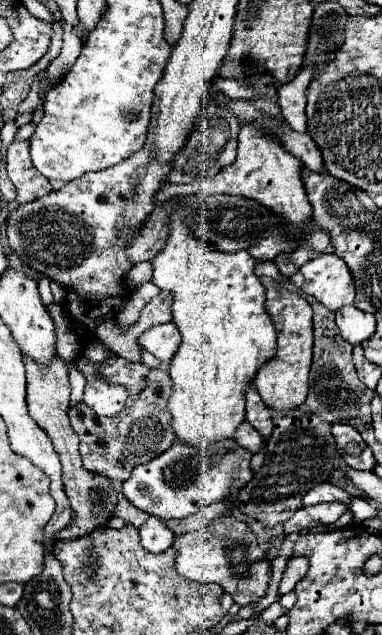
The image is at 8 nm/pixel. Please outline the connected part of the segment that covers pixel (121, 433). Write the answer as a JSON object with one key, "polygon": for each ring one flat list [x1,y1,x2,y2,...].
{"polygon":[[110,357,108,363,100,367,100,373,106,375,110,383,120,383,128,389,128,401,122,413,116,417,98,417,84,403,72,407,68,411,70,425,80,439,80,455,82,465,98,475,108,479,126,481,136,465,148,463,160,453,164,453,176,439,170,421,172,415,168,411,170,399,170,377,164,367,148,369,142,363,130,363,122,357]]}

